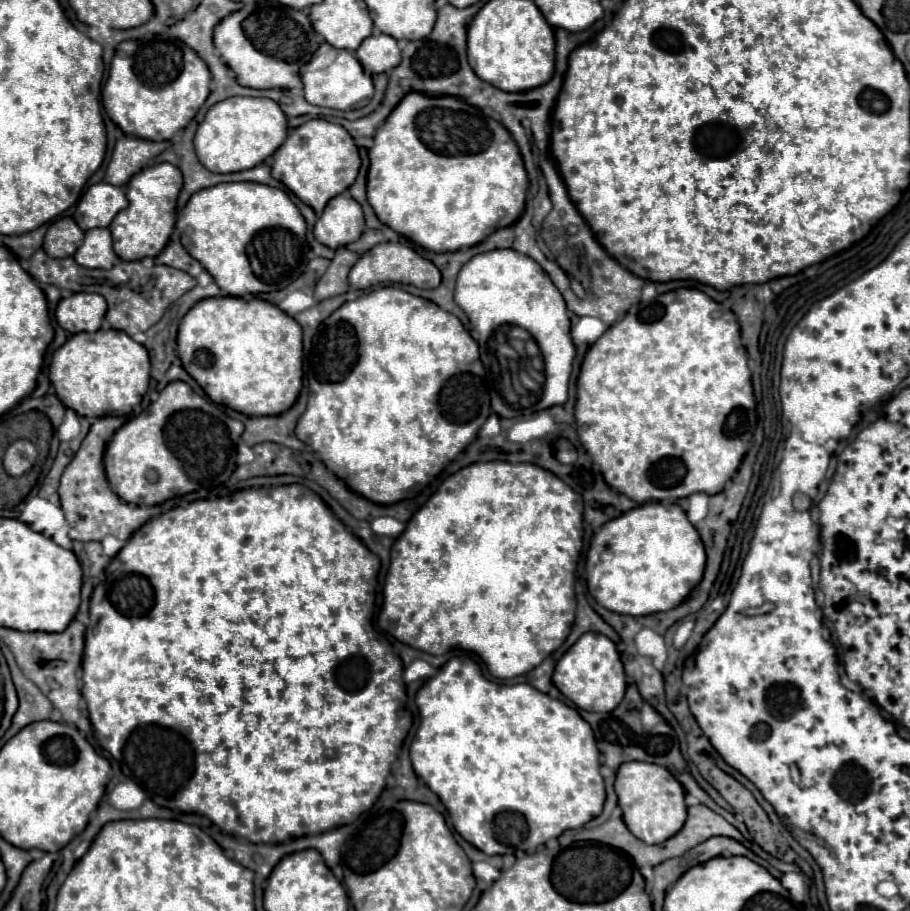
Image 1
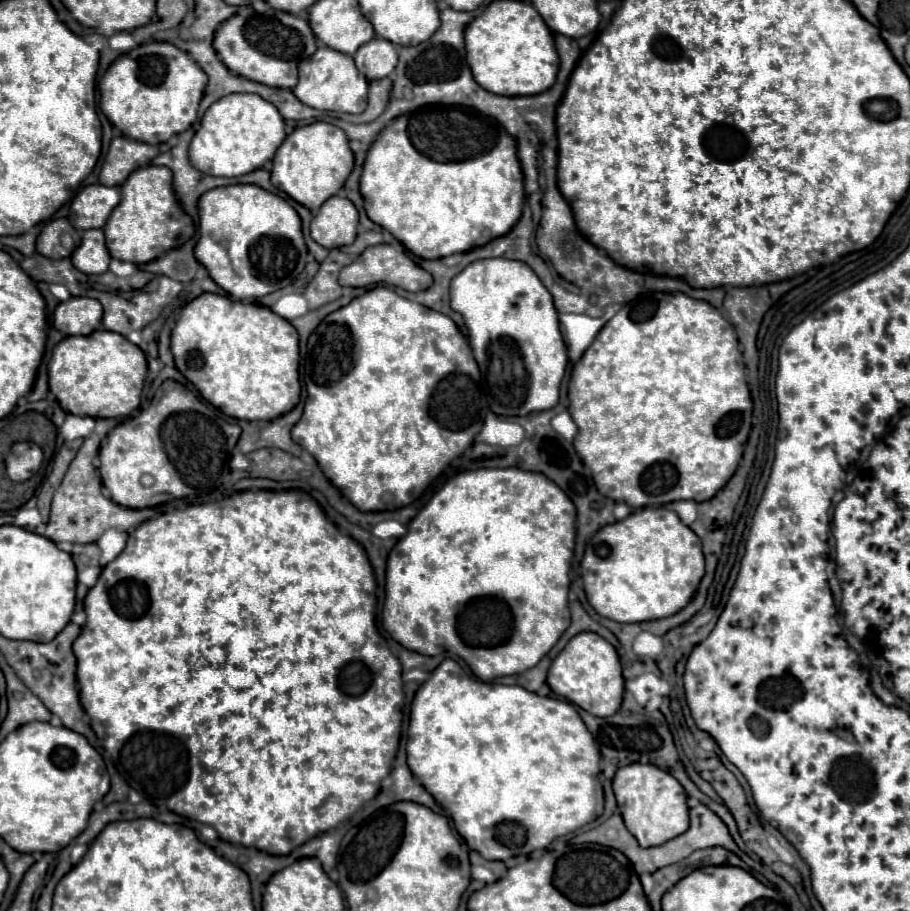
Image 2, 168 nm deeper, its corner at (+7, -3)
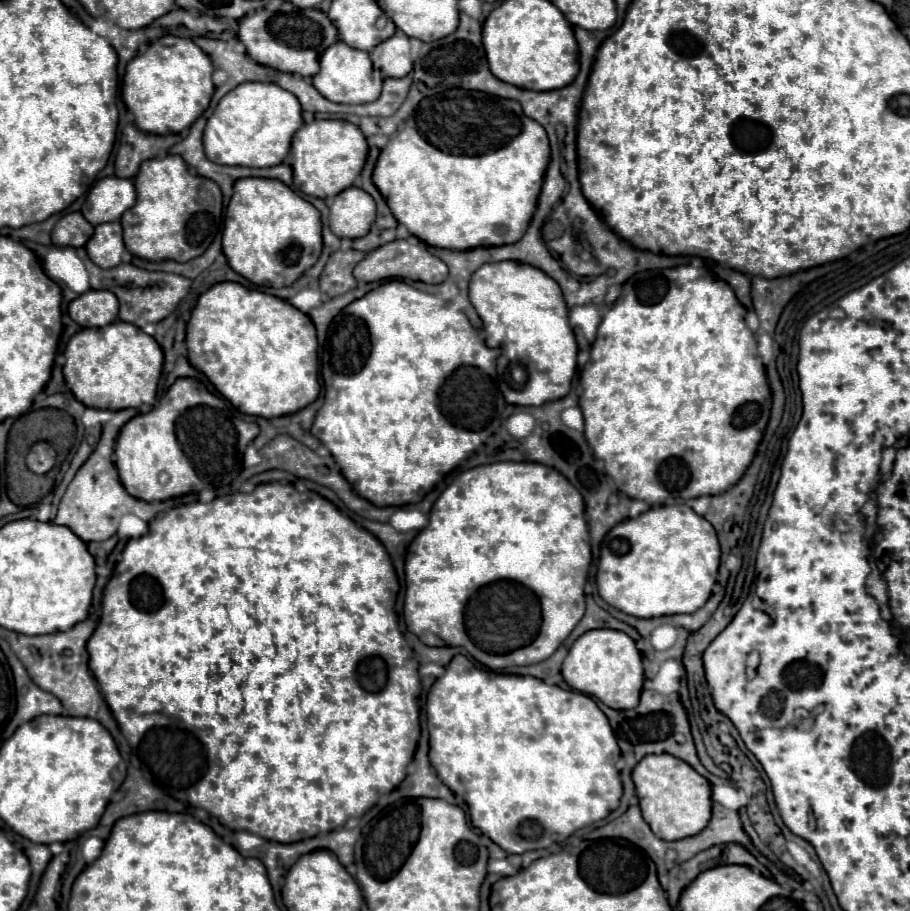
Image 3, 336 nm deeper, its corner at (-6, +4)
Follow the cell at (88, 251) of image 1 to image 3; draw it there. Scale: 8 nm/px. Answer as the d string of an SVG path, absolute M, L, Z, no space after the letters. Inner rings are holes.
M120 222L98 224L94 236L86 244L90 260L100 268L114 268L120 264L124 252Z

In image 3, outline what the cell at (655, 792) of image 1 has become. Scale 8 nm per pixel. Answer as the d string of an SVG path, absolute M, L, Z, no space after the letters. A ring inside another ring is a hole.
M668 754L644 756L632 770L632 780L640 800L642 816L660 840L688 838L708 824L712 808L710 784L692 766L684 764L684 760L676 760Z

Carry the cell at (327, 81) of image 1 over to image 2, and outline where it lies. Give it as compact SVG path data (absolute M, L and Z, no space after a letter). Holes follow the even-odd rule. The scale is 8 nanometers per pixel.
M319 47L311 59L305 59L299 65L299 83L293 89L295 97L309 107L323 111L341 111L341 113L361 113L367 107L367 79L359 77L355 61L351 55L339 53L329 47Z

